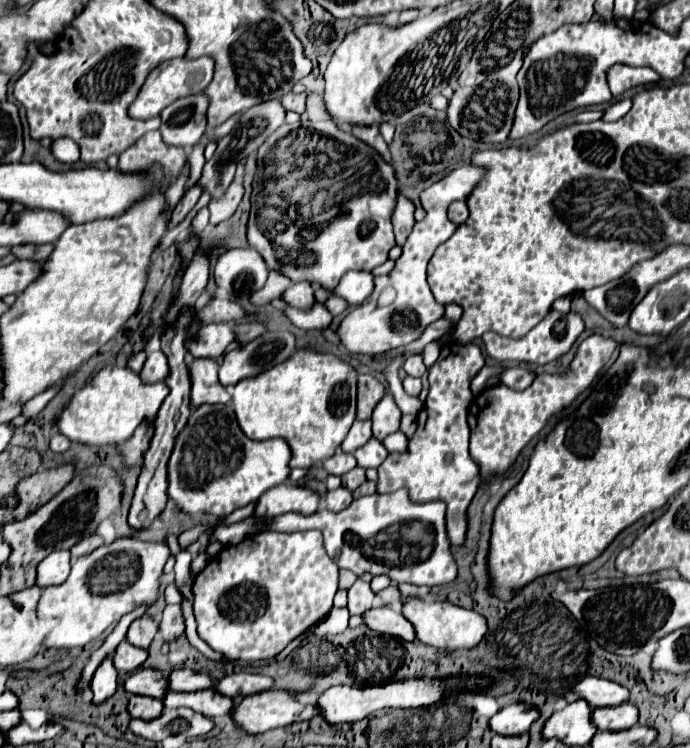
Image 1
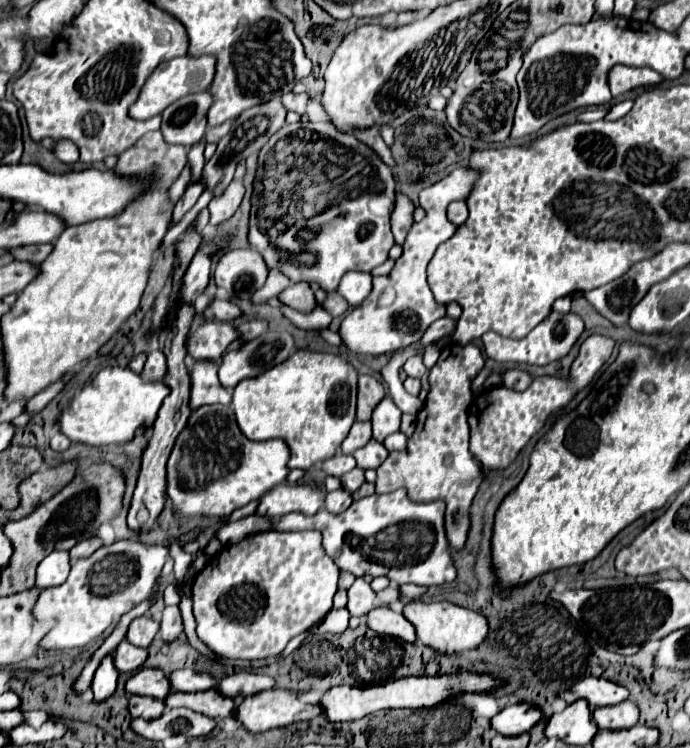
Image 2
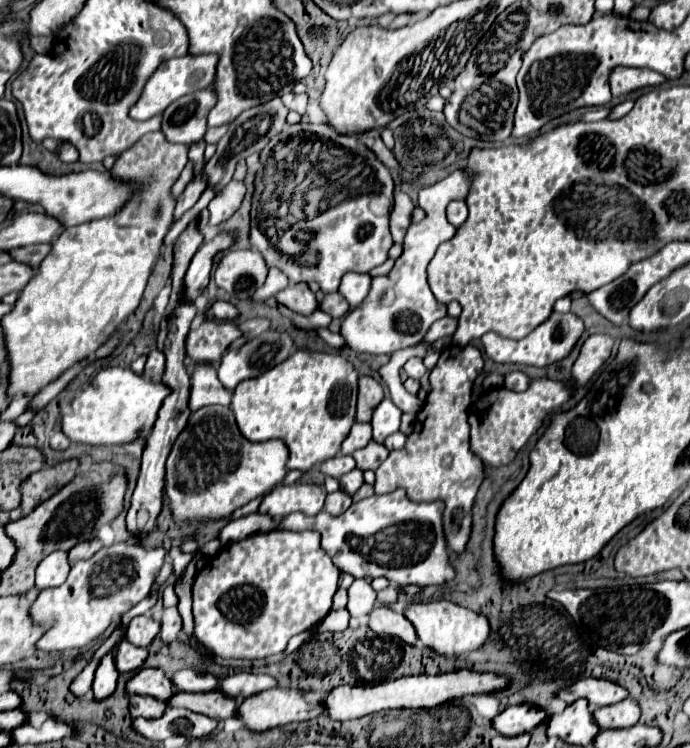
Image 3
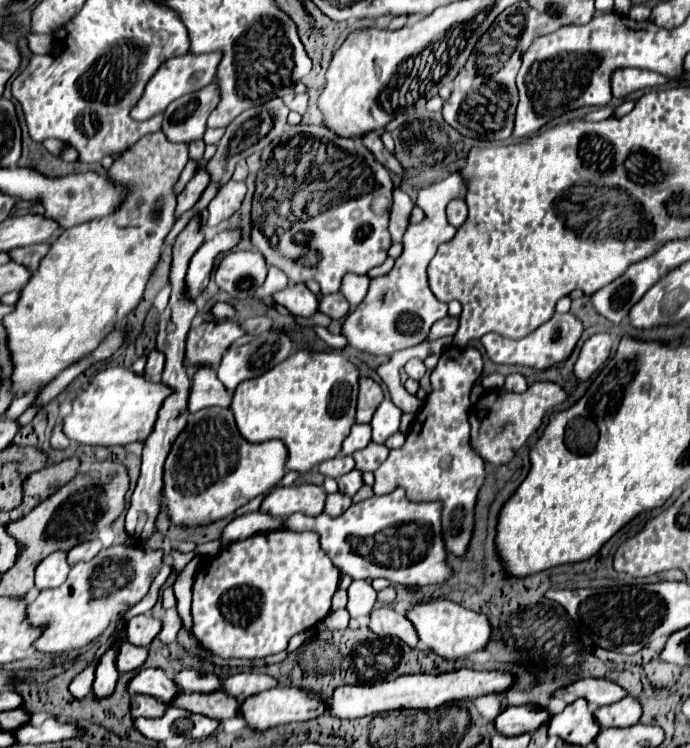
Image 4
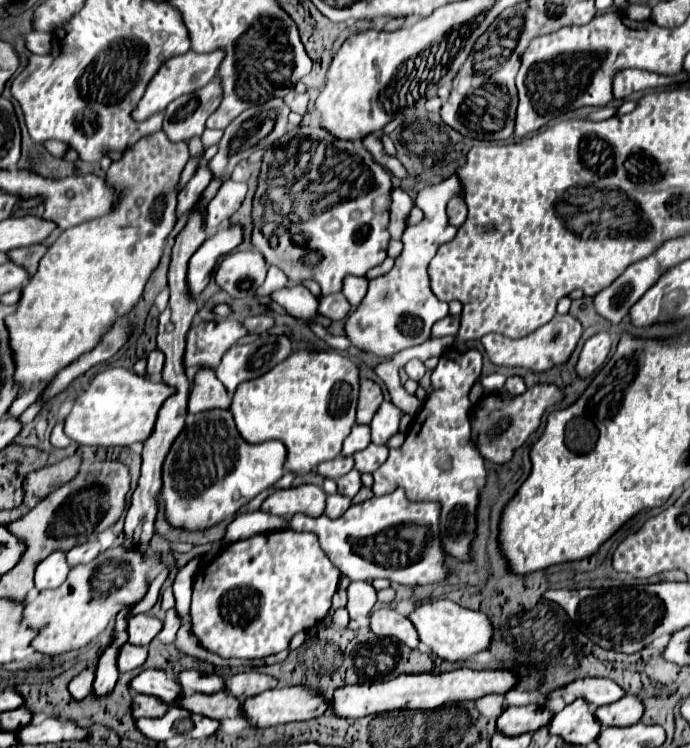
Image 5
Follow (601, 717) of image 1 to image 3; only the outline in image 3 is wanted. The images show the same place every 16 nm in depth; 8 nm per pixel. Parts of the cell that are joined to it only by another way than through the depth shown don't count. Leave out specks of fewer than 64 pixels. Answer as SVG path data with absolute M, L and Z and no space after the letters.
M630 696L604 708L596 708L594 718L600 728L628 728L640 718L640 706Z

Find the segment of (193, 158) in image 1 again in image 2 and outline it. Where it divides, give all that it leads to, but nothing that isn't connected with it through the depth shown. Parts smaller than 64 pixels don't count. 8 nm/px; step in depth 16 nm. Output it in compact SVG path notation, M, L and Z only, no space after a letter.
M202 143L195 144L188 154L188 161L192 166L192 176L188 184L195 182L201 175L206 163L204 158L205 145Z

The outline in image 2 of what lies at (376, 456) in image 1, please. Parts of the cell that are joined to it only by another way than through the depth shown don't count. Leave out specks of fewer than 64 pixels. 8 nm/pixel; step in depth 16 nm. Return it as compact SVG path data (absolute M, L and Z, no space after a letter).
M370 440L364 448L356 450L352 456L356 458L358 468L362 468L362 470L368 470L368 468L376 470L376 468L386 460L388 450L384 448L384 444L376 442L376 440Z

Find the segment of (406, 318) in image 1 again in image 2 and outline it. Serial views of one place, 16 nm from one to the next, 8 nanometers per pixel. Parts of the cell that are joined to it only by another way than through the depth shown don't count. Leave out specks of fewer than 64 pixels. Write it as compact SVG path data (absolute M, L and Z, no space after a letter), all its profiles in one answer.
M458 168L444 180L420 192L420 206L426 210L426 218L410 228L404 242L404 252L396 260L392 272L386 276L374 277L369 296L342 320L340 336L344 338L344 346L348 350L374 356L390 354L420 340L420 336L424 336L424 332L434 320L446 316L446 306L438 304L428 288L426 266L434 256L436 248L442 242L450 240L456 232L456 226L450 224L446 218L446 206L456 198L466 198L472 184L474 184L474 172Z

